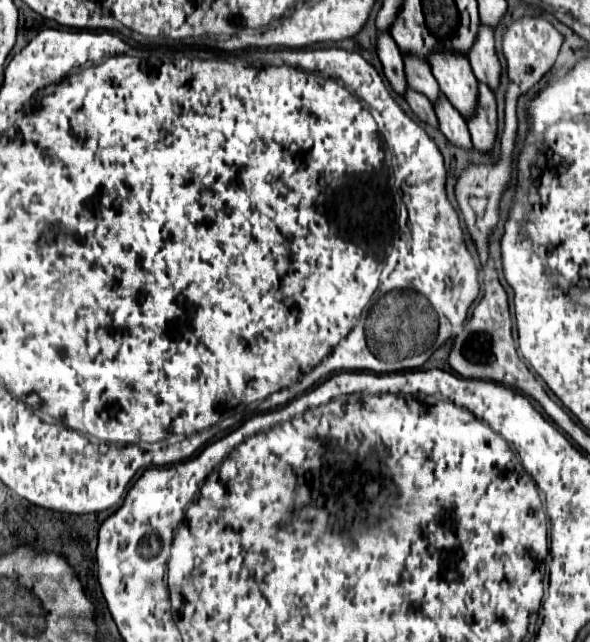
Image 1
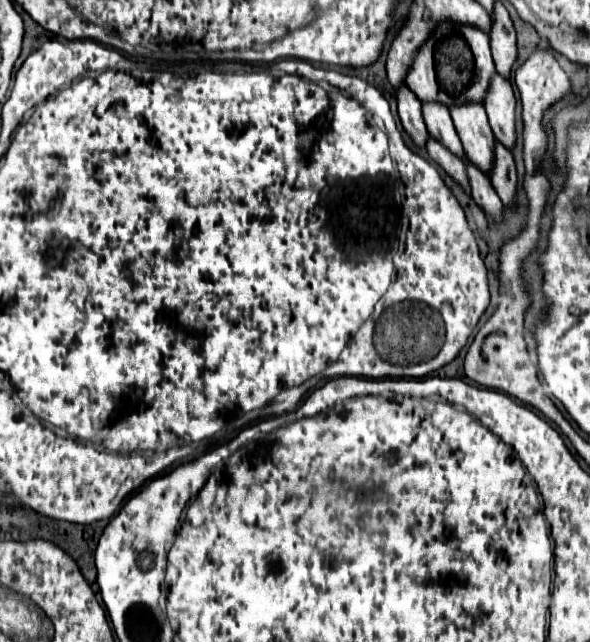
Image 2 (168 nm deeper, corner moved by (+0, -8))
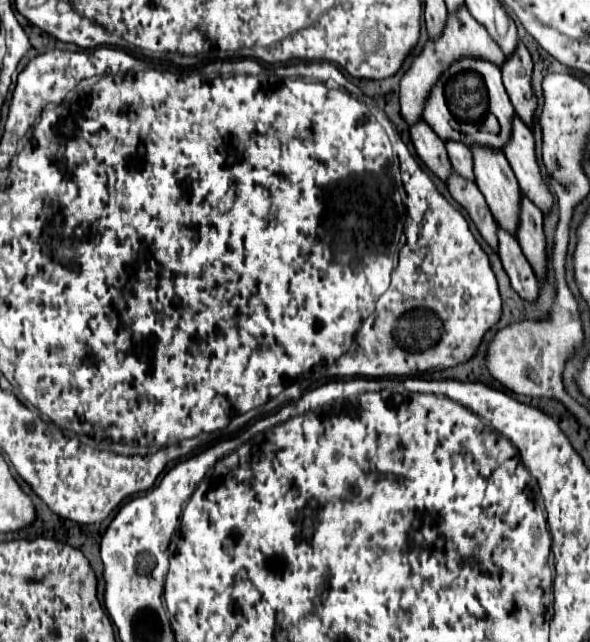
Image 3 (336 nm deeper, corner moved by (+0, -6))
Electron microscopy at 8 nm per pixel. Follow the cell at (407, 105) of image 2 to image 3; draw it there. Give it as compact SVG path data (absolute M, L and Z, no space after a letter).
M426 122L414 124L410 132L416 152L422 158L422 162L428 166L428 170L436 174L442 182L448 182L452 174L452 164L444 142L434 134L434 130L430 130L430 126L426 126Z

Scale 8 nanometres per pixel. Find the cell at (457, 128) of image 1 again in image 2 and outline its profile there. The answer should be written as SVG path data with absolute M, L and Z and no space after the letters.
M466 154L460 156L462 162L466 164L466 174L468 174L468 184L470 184L470 190L472 190L472 196L474 200L478 202L478 206L482 206L486 210L486 214L492 218L492 220L498 220L500 218L500 210L502 210L502 200L498 198L498 194L494 192L492 184L490 184L490 178L476 166L472 164Z

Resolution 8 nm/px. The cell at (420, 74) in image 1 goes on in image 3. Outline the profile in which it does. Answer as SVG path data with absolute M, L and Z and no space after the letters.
M446 142L446 150L450 156L450 162L454 166L454 170L462 176L474 182L474 158L472 152L466 150L466 146L462 146L462 142Z

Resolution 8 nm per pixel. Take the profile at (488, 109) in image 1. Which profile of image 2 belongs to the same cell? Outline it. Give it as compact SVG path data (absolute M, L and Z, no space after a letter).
M496 140L494 148L494 164L490 170L490 180L494 184L494 190L498 192L500 200L504 204L510 204L516 194L516 168L510 150Z

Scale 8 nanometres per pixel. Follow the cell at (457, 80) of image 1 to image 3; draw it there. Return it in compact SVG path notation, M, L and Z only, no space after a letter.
M480 146L472 148L474 154L474 174L476 174L476 184L482 190L486 204L490 206L490 212L496 220L496 224L506 230L508 234L516 236L518 232L518 222L520 222L520 186L516 182L516 176L506 160L506 156L498 150L486 150Z

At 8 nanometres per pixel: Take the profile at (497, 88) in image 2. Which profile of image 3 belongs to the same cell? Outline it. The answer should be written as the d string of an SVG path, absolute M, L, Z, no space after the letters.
M514 118L514 136L510 136L510 142L506 144L504 154L526 198L530 198L542 210L542 214L548 214L554 206L554 196L540 174L534 136L528 130L528 126L518 118Z

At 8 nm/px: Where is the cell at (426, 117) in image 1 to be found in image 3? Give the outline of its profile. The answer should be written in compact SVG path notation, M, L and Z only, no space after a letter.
M456 172L448 180L448 190L452 198L468 212L472 222L476 224L480 236L490 244L490 248L498 254L498 236L496 236L496 222L490 214L490 208L478 190L478 186L470 180L464 180Z

